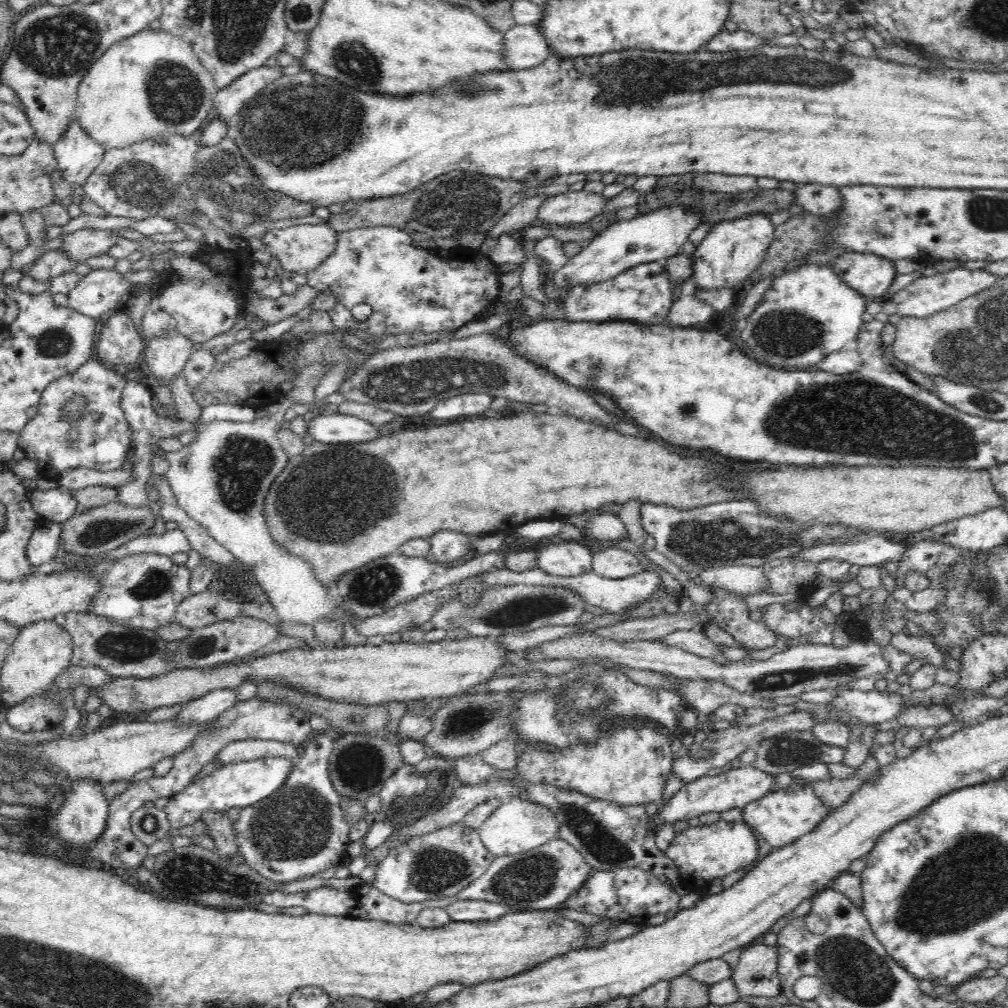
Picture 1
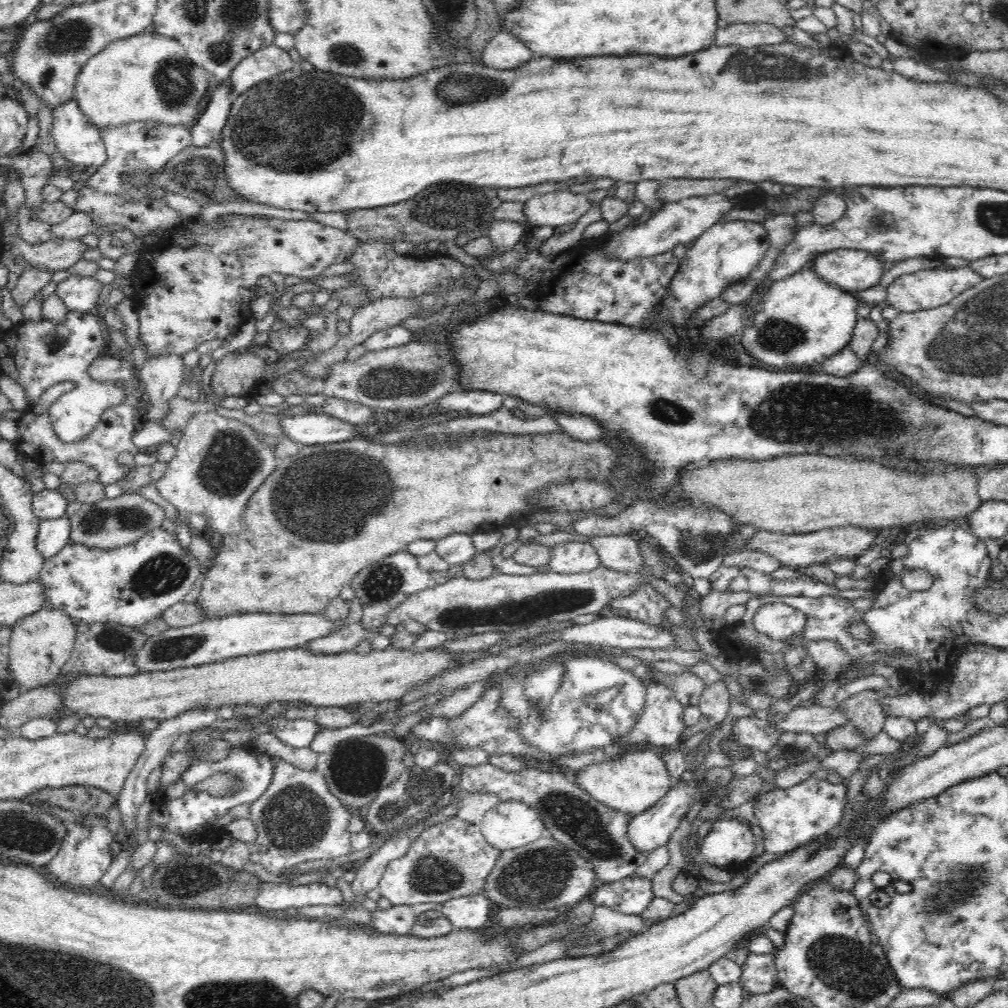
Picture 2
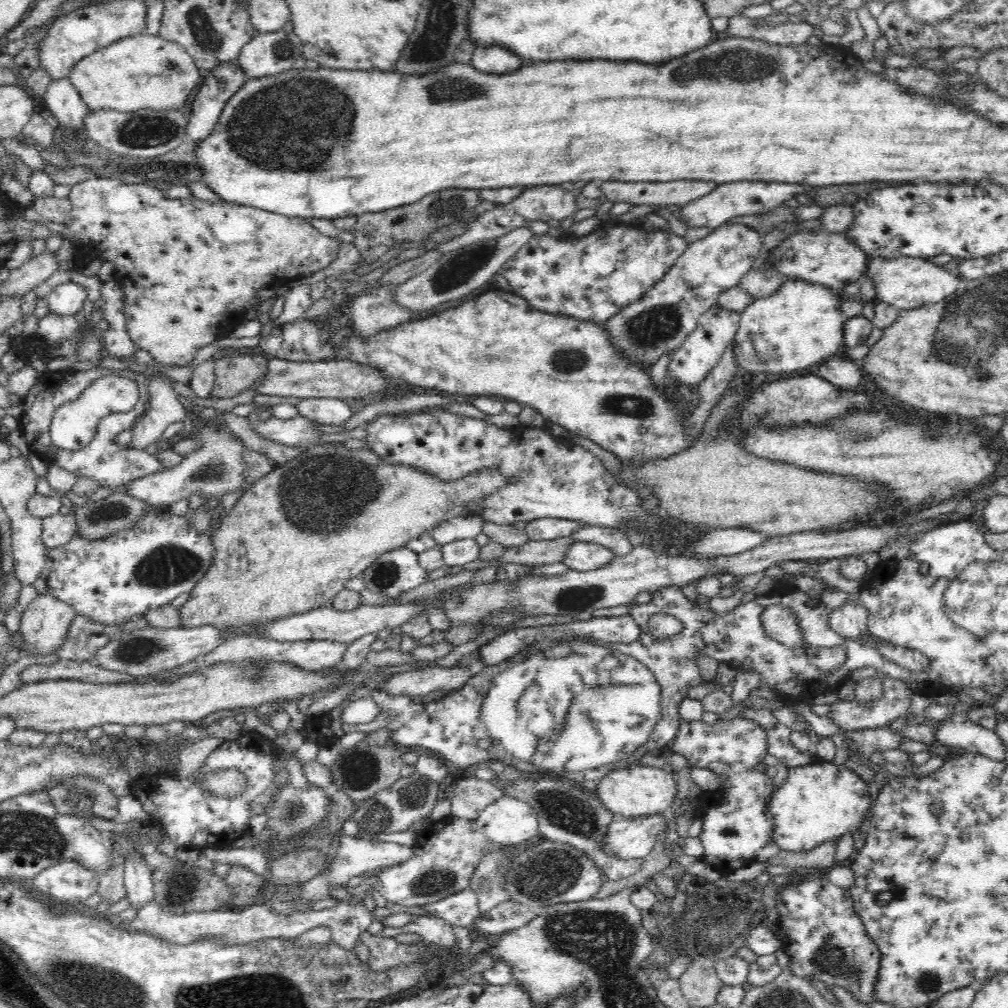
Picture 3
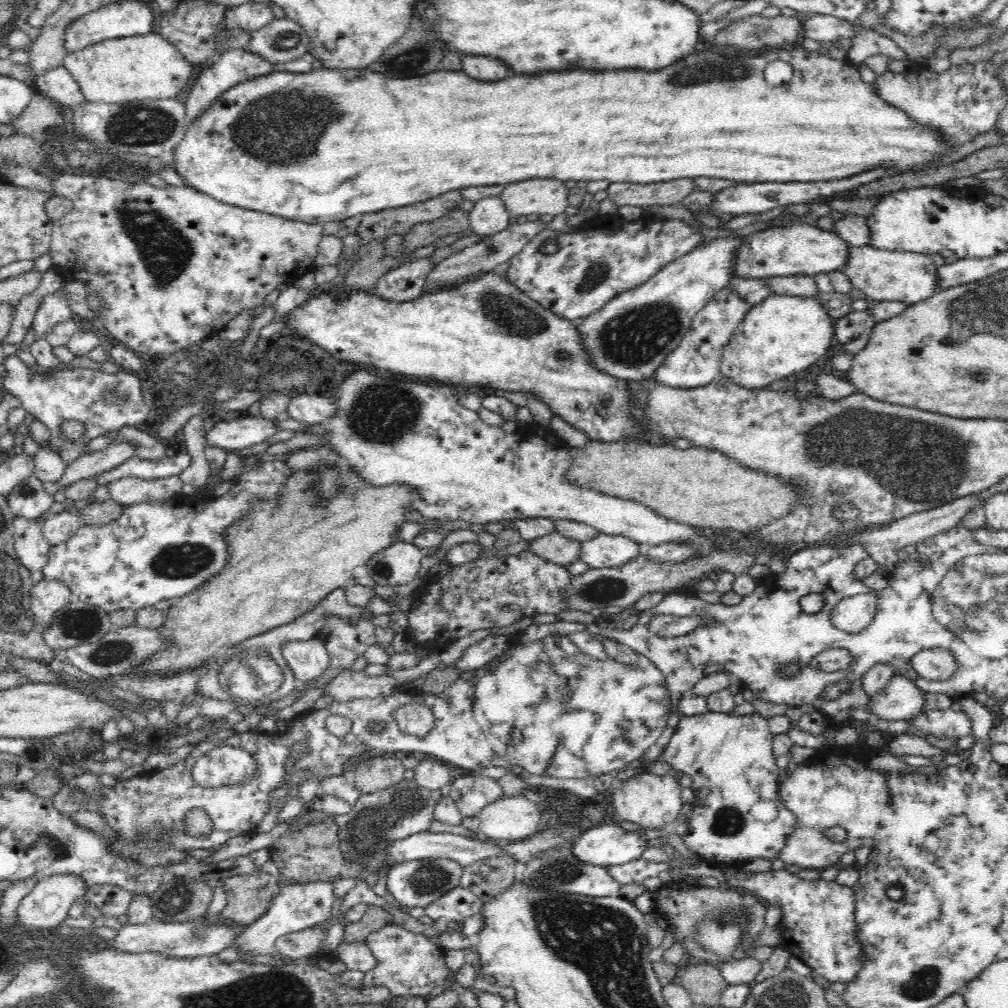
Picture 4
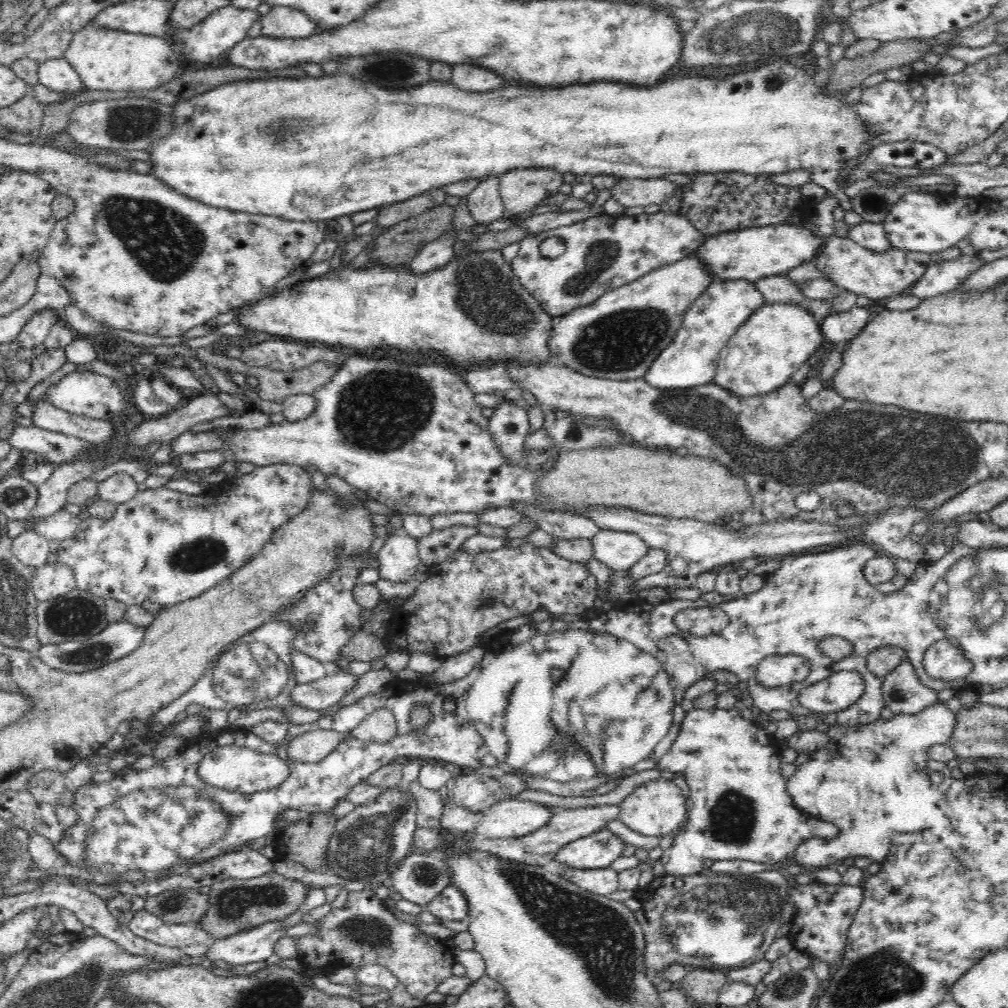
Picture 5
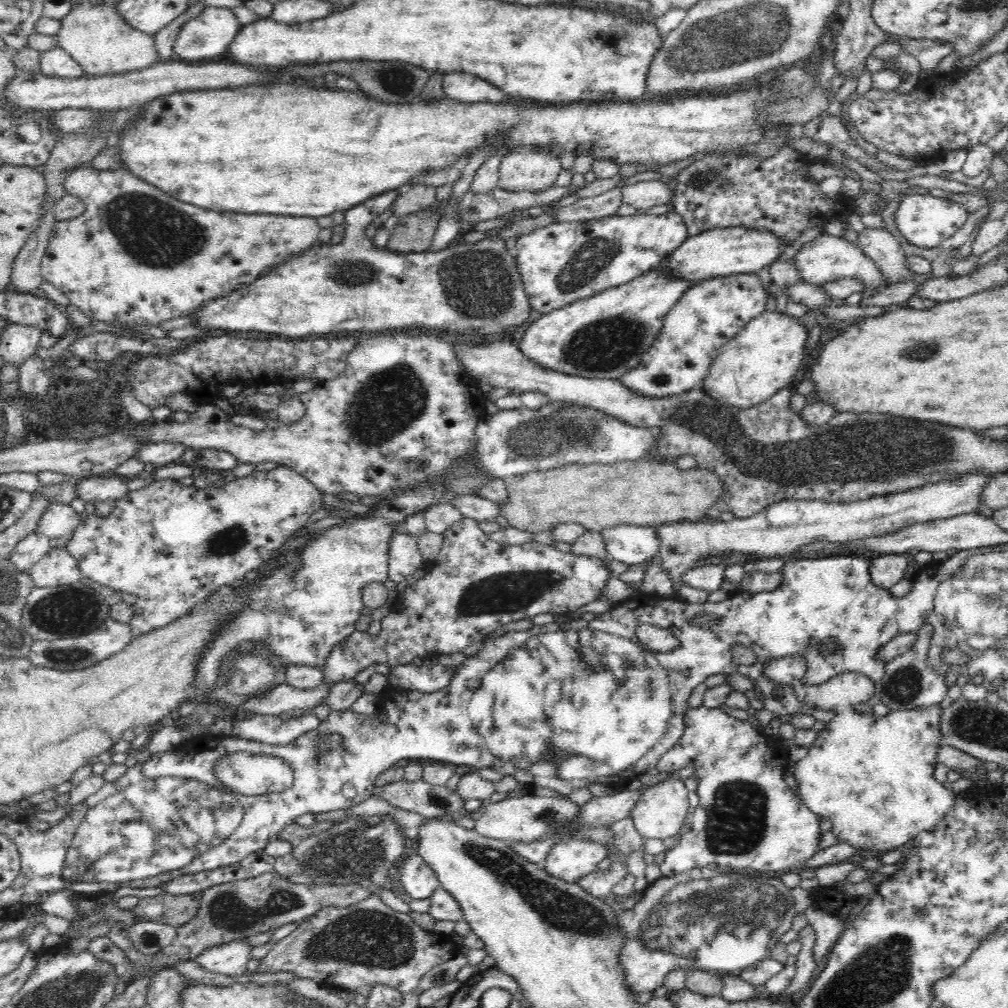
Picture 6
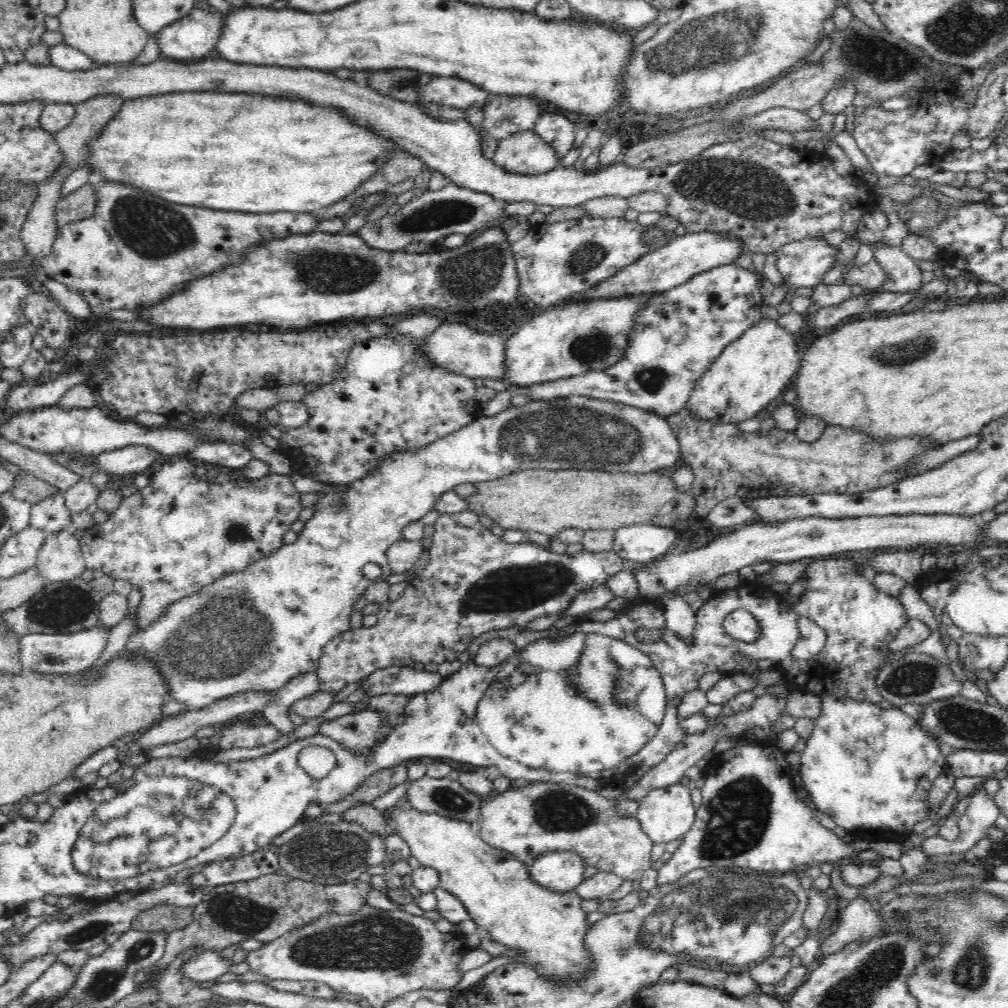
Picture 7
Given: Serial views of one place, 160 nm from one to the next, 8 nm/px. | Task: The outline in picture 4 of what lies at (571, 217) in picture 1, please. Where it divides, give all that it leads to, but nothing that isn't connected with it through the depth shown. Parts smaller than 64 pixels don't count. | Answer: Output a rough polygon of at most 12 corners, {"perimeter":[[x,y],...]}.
{"perimeter":[[520,180],[500,198],[520,220],[569,206],[561,180]]}

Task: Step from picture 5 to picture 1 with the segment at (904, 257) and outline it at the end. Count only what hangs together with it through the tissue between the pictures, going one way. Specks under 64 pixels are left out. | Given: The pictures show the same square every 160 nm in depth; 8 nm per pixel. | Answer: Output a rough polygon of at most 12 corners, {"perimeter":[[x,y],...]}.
{"perimeter":[[928,271],[891,299],[924,318],[992,287],[998,275]]}

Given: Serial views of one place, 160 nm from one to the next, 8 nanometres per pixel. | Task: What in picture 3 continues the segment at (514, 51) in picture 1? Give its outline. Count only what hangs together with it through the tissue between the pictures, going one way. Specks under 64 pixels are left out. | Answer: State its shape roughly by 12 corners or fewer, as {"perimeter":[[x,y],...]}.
{"perimeter":[[478,45],[473,68],[506,75],[524,60],[506,47]]}

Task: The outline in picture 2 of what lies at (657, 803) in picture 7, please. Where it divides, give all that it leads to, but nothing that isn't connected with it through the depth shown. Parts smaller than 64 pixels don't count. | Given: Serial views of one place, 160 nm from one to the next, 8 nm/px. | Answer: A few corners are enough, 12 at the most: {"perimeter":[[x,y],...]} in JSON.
{"perimeter":[[627,749],[574,782],[594,800],[638,815],[674,786],[660,749]]}

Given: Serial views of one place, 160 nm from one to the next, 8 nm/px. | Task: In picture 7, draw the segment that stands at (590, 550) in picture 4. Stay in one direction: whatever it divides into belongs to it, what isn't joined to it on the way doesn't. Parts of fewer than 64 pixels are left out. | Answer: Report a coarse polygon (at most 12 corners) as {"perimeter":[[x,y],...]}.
{"perimeter":[[674,526],[615,530],[612,551],[637,564],[658,560],[676,541]]}

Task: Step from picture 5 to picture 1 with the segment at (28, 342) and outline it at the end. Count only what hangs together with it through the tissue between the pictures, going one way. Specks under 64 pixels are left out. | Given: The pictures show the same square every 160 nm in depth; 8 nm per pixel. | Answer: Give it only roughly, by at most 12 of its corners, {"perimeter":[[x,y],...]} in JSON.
{"perimeter":[[115,269],[82,276],[67,299],[96,319],[135,285]]}

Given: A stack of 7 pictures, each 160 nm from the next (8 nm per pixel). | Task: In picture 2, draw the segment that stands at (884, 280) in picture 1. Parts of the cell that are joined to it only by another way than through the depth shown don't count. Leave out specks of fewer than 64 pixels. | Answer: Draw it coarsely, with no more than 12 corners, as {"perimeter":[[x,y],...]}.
{"perimeter":[[824,252],[809,266],[853,294],[876,286],[883,262],[872,252]]}

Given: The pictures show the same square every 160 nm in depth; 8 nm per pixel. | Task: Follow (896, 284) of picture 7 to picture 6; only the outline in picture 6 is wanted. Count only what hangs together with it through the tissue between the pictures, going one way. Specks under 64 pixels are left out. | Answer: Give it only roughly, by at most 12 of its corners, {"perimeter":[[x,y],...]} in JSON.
{"perimeter":[[866,227],[857,244],[886,285],[913,277],[886,229]]}

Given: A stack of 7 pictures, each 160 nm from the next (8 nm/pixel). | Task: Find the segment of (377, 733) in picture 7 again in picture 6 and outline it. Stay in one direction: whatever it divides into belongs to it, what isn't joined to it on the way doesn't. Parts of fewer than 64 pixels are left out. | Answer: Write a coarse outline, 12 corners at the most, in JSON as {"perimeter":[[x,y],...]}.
{"perimeter":[[309,711],[288,720],[233,720],[230,737],[282,746],[321,722]]}

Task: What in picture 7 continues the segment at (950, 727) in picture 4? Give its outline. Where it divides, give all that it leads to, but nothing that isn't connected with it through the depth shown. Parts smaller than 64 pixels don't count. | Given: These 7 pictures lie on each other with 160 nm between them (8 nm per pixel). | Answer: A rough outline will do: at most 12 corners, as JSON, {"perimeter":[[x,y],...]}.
{"perimeter":[[824,696],[798,772],[849,831],[911,834],[946,755],[900,707]]}

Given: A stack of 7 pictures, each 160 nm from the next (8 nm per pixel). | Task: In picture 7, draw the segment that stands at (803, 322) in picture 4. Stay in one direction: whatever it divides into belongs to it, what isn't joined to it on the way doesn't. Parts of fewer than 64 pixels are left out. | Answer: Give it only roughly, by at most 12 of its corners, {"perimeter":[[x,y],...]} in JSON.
{"perimeter":[[762,318],[687,402],[740,424],[777,404],[801,366],[792,333]]}

